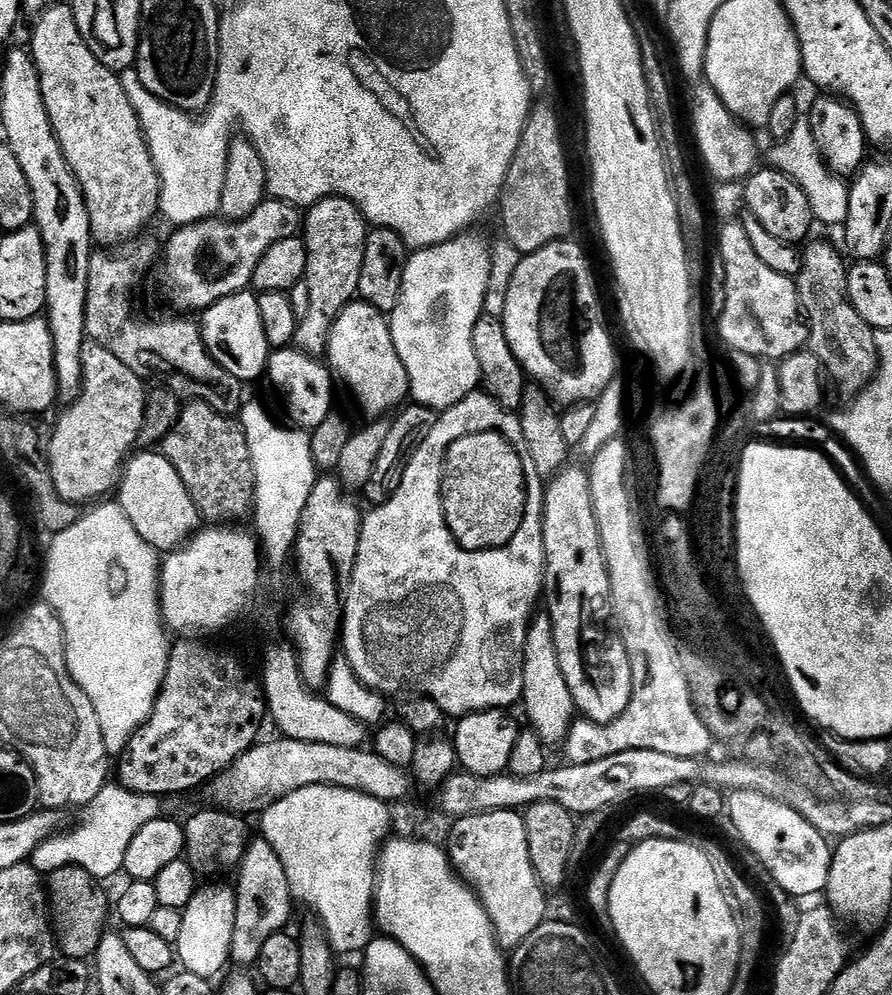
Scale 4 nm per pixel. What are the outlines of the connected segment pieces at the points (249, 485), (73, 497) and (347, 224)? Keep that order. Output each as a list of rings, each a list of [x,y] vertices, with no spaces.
[[[188,402],[181,407],[178,422],[162,441],[162,455],[186,482],[201,517],[216,526],[232,526],[251,513],[256,499],[256,475],[246,434],[231,416],[218,414],[210,406]]]
[[[87,390],[65,408],[68,409],[61,414],[52,432],[52,441],[49,444],[47,441],[46,459],[54,486],[58,486],[58,494],[80,506],[83,500],[99,501],[104,498],[99,496],[117,487],[118,477],[130,453],[137,447],[144,414],[138,414],[138,410],[126,410],[122,402],[118,404],[102,394],[88,398]]]
[[[341,196],[322,198],[307,209],[302,220],[302,239],[306,248],[306,274],[303,284],[310,290],[310,310],[296,331],[294,347],[317,358],[328,351],[330,330],[347,304],[358,296],[358,278],[362,275],[362,258],[366,258],[366,238],[370,225],[354,202]]]

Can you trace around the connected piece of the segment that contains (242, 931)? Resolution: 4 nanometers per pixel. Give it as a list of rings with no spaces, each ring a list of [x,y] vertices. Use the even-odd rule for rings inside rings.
[[[267,838],[249,839],[244,860],[238,869],[240,881],[234,884],[236,889],[236,914],[234,916],[234,938],[232,939],[231,963],[241,964],[241,969],[259,965],[262,945],[270,938],[270,934],[278,934],[289,927],[288,919],[292,916],[292,891],[286,878],[286,866],[282,866],[282,858],[274,854],[274,846],[270,846]]]

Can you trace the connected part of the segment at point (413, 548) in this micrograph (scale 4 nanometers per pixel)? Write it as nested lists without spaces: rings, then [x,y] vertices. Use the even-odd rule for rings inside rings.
[[[472,392],[462,398],[462,402],[437,415],[428,436],[408,460],[396,493],[364,516],[358,558],[348,595],[344,598],[342,650],[354,674],[358,674],[367,688],[373,688],[388,698],[399,692],[425,696],[438,702],[449,718],[468,716],[471,712],[508,710],[511,704],[521,703],[526,634],[537,611],[536,603],[539,600],[541,603],[544,591],[545,487],[538,470],[534,470],[530,450],[526,450],[519,415],[498,406],[487,392]],[[482,431],[500,432],[521,456],[525,468],[528,488],[525,517],[506,551],[498,548],[487,552],[467,552],[448,529],[440,500],[441,472],[448,448],[464,435]],[[511,559],[520,560],[520,568],[512,568]]]

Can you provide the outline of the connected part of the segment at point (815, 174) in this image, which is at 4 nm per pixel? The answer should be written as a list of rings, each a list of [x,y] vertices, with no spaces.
[[[797,119],[794,130],[790,130],[786,139],[777,143],[775,147],[770,160],[771,167],[789,176],[806,194],[813,217],[819,223],[821,220],[824,224],[843,226],[846,222],[846,214],[850,210],[849,185],[828,169],[828,164],[818,150],[818,142],[814,142],[814,130],[810,130],[807,119]]]

